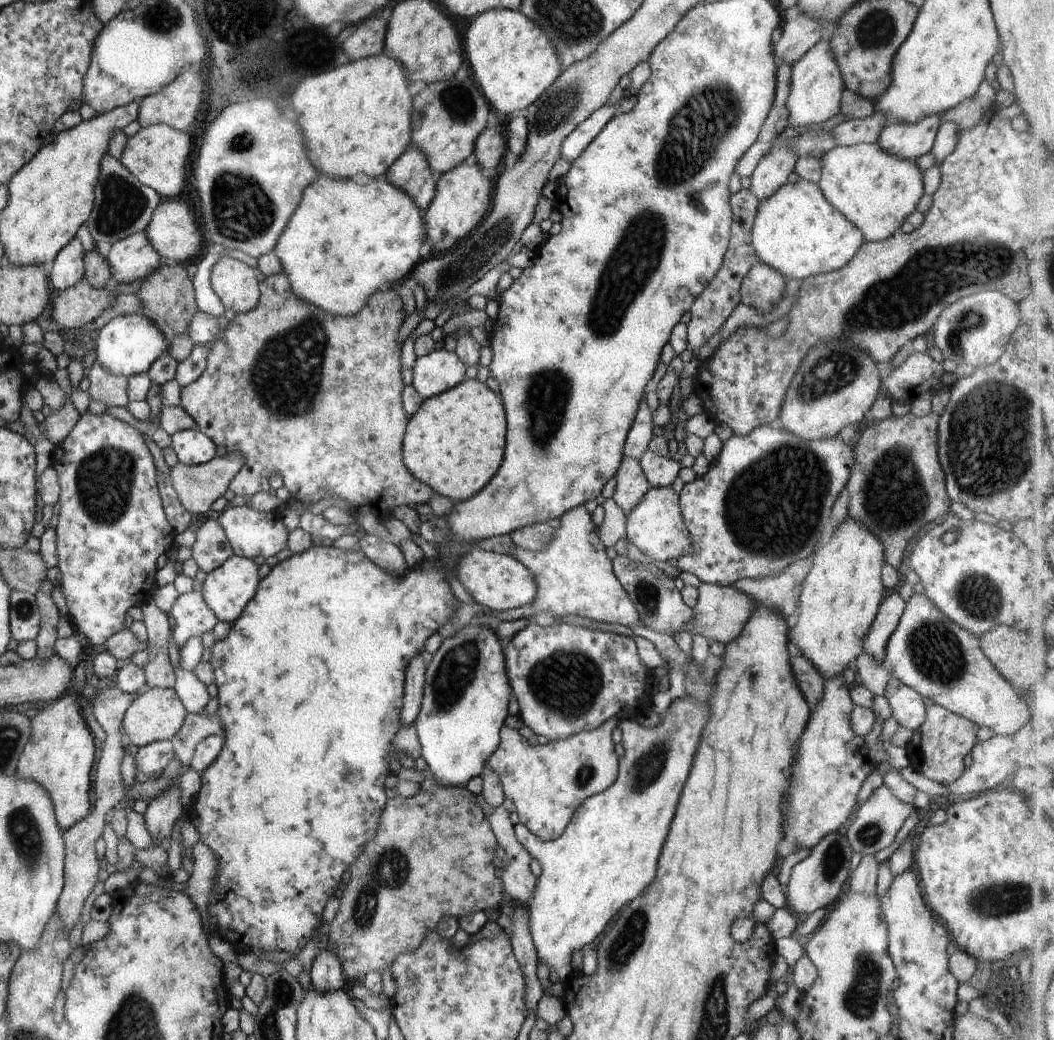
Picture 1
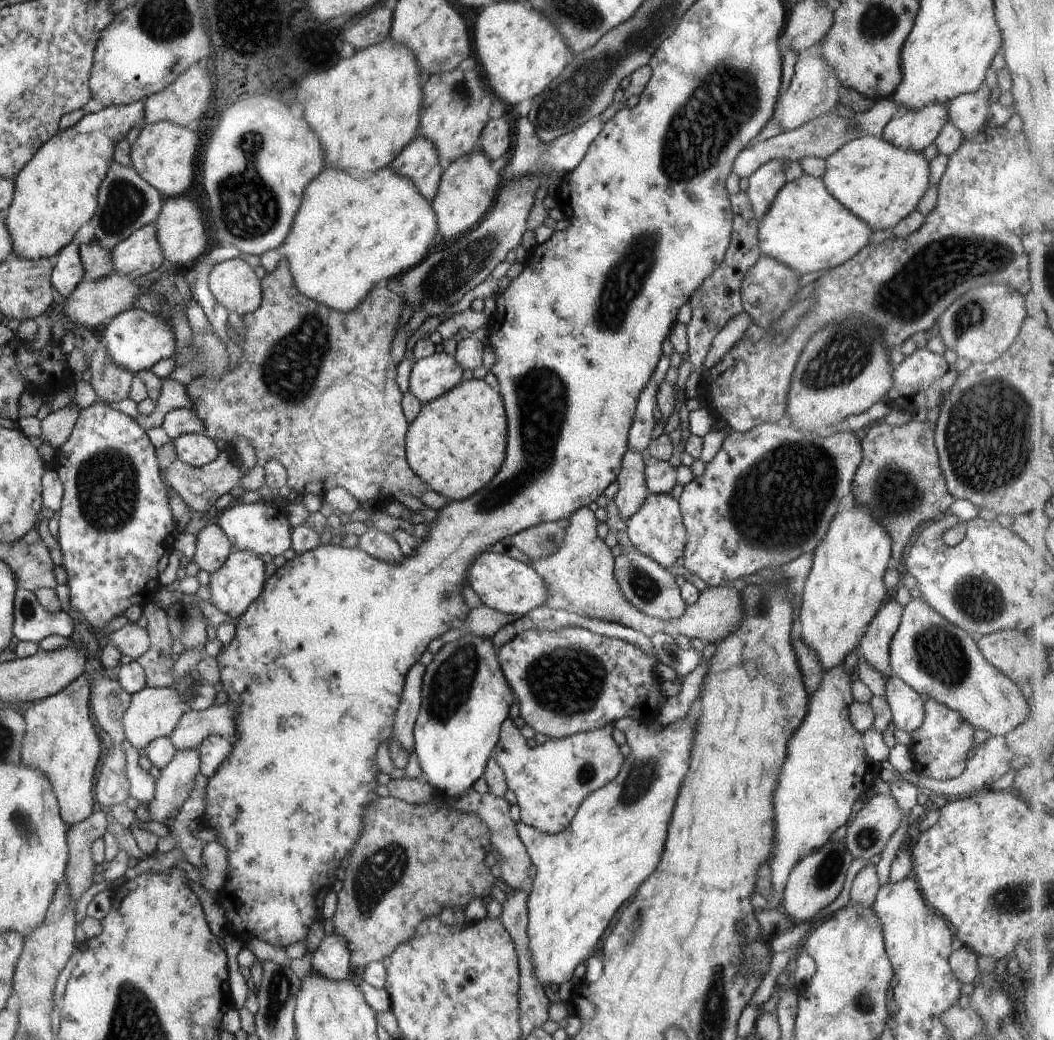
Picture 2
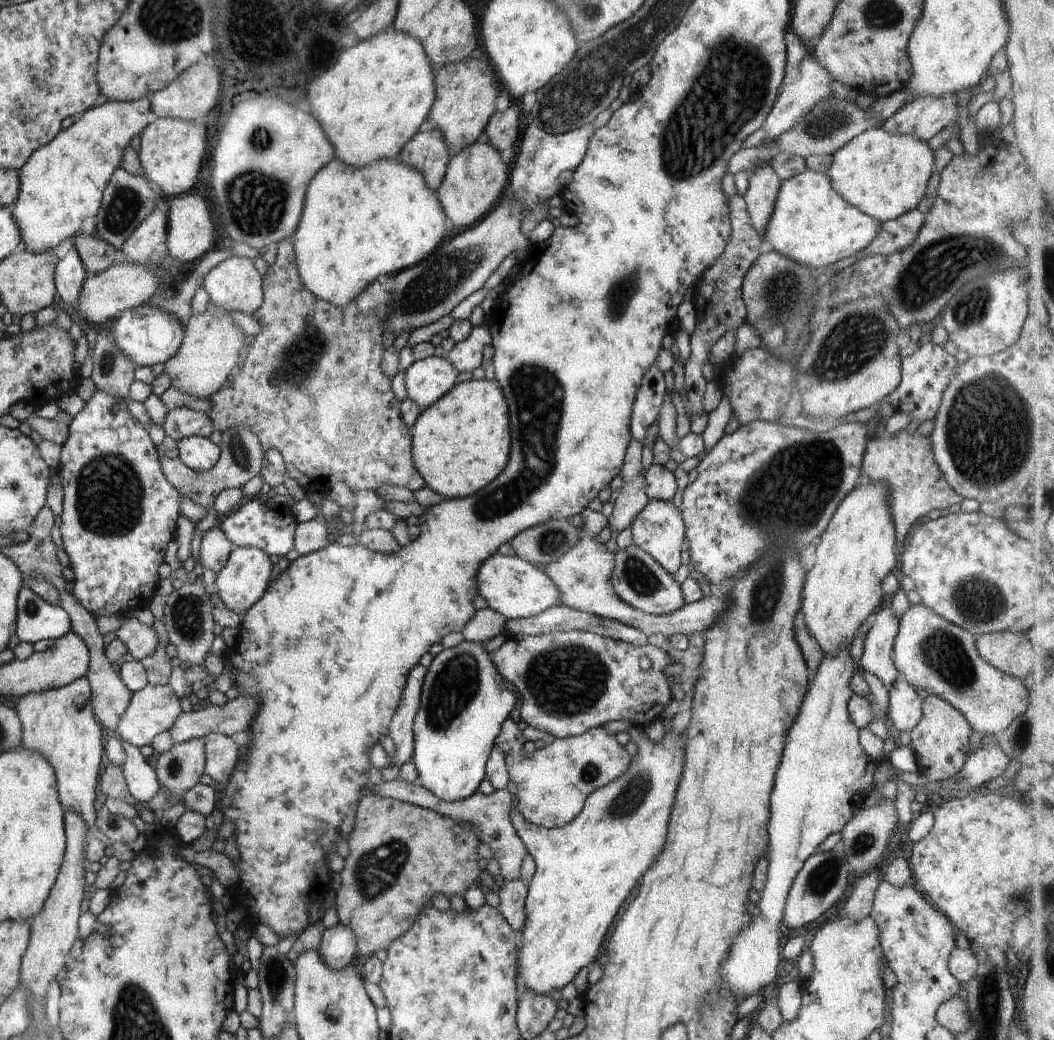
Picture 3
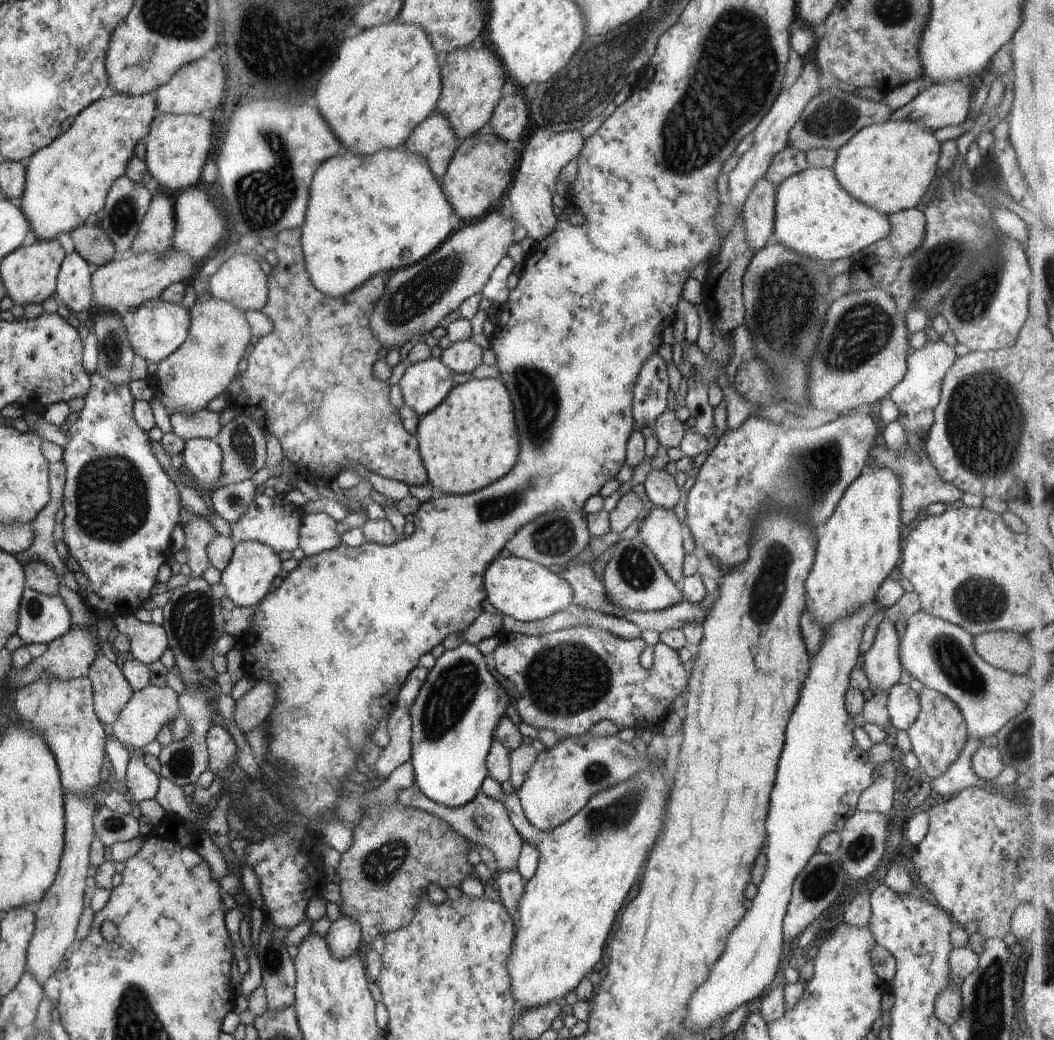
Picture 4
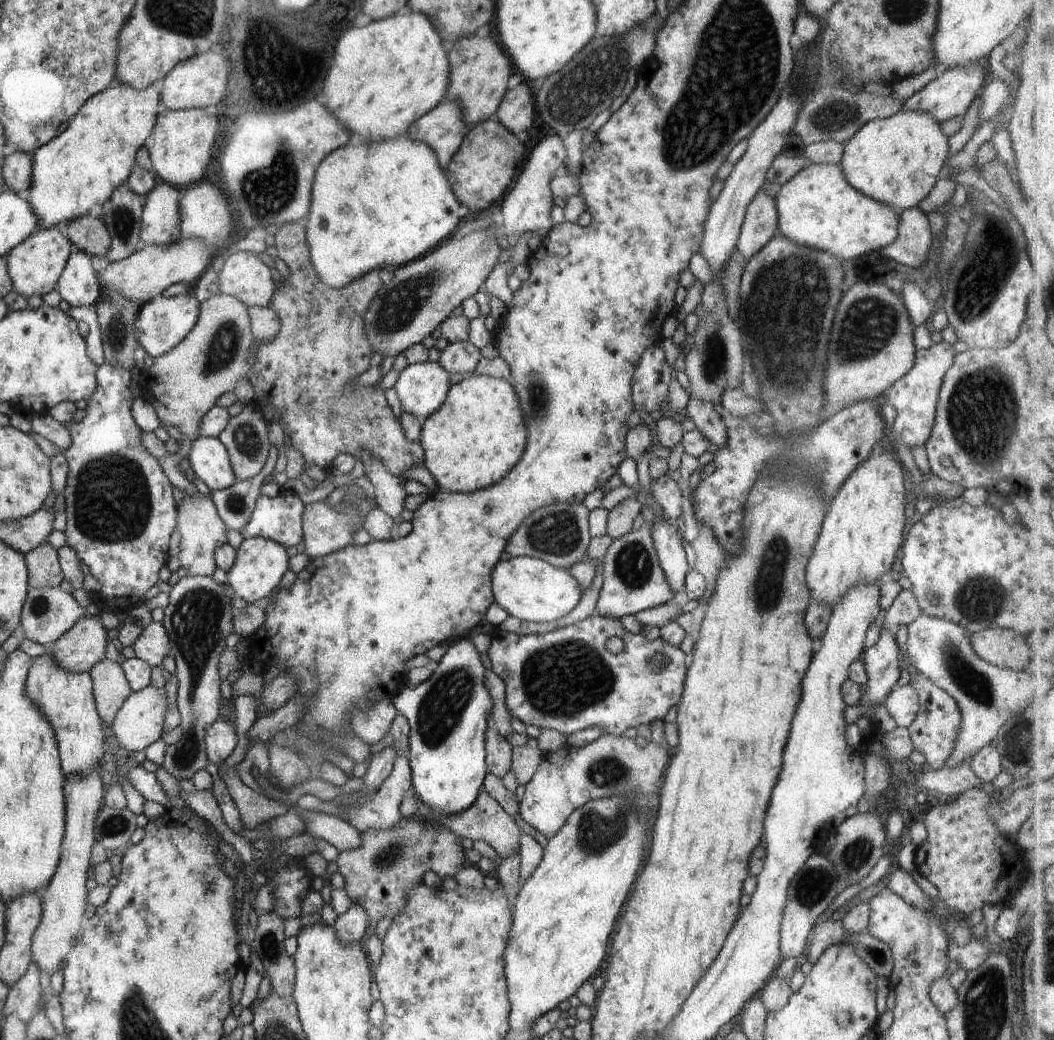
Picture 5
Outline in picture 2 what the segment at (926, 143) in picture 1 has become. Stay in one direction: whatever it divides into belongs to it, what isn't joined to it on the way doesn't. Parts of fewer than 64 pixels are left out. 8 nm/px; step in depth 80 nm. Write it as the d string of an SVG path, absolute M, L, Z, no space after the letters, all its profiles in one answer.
M930 105L919 111L902 111L884 127L882 138L903 151L924 152L949 122L946 105Z

